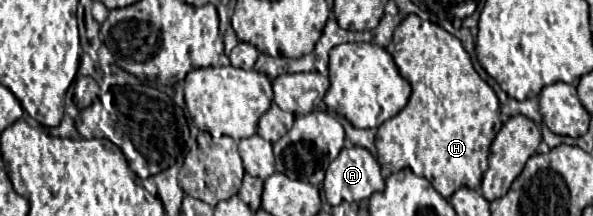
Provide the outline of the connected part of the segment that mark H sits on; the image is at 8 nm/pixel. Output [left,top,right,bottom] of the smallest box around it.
[376,16,502,198]

